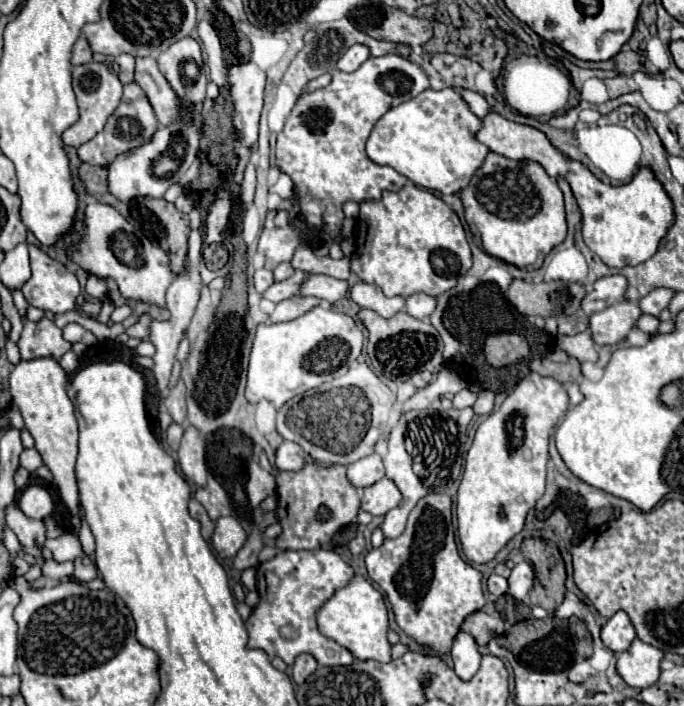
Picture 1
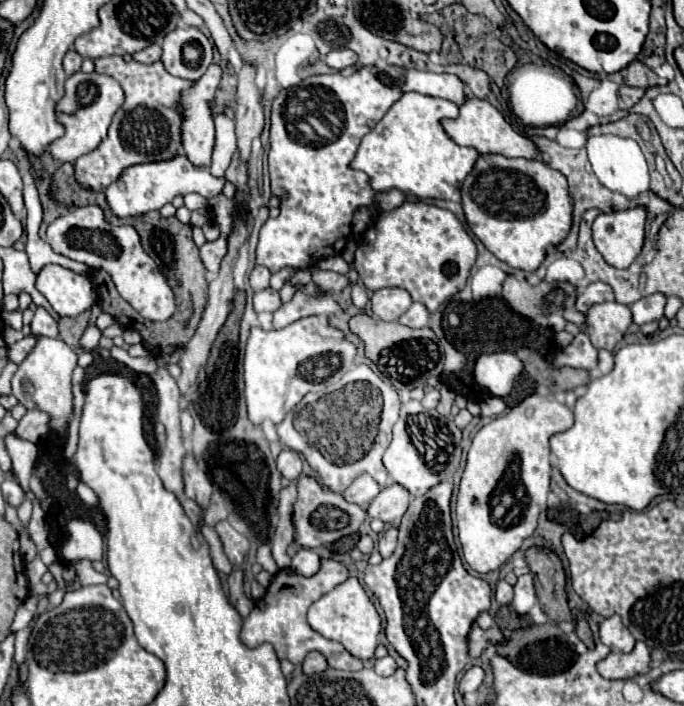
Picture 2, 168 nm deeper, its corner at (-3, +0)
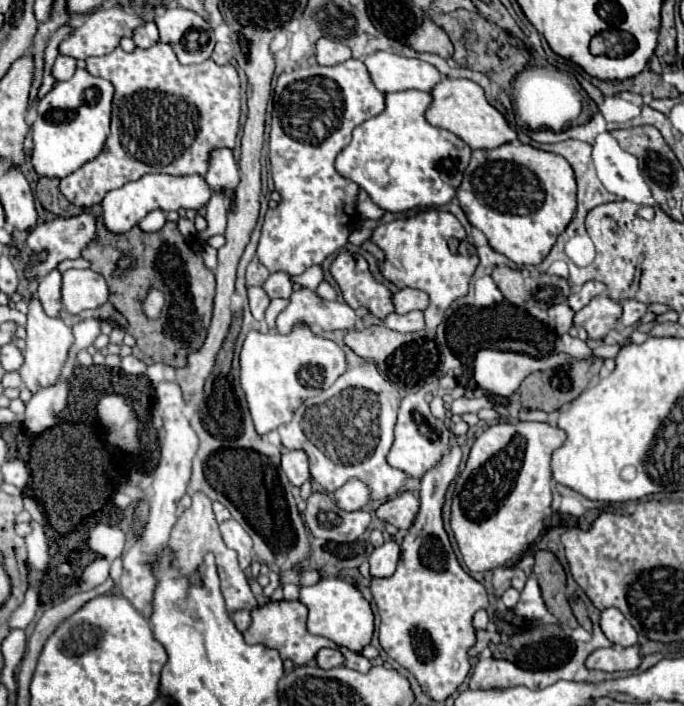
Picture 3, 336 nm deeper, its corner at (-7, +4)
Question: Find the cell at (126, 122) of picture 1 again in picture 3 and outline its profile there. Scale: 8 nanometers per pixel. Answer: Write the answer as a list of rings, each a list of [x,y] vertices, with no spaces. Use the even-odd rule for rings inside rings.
[[[157,43],[153,45],[151,49],[135,49],[133,53],[125,53],[121,47],[117,47],[113,53],[109,55],[103,55],[103,57],[91,57],[87,59],[87,71],[95,77],[103,77],[107,81],[111,81],[115,85],[115,97],[113,97],[113,117],[111,117],[111,133],[105,141],[105,147],[103,151],[87,161],[83,167],[79,167],[77,171],[73,171],[71,175],[63,177],[61,179],[61,193],[75,205],[79,207],[89,207],[93,203],[101,203],[105,193],[111,191],[111,189],[117,189],[129,181],[135,181],[139,179],[141,175],[145,173],[169,173],[169,175],[191,175],[191,173],[199,173],[199,175],[205,175],[207,171],[207,157],[209,157],[209,151],[215,149],[215,147],[233,147],[235,145],[235,137],[237,137],[237,131],[239,131],[239,115],[241,115],[241,101],[239,101],[239,77],[237,77],[237,71],[235,67],[231,65],[217,65],[213,63],[211,59],[207,59],[205,63],[201,65],[181,65],[175,57],[175,51],[171,45],[167,43]]]

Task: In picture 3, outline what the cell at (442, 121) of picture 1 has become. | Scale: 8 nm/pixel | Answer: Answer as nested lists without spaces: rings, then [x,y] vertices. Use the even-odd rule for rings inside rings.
[[[399,91],[385,95],[385,111],[361,123],[351,143],[339,153],[337,171],[365,189],[385,211],[401,213],[413,207],[439,207],[455,197],[467,169],[471,147],[447,129],[427,123],[425,111],[431,95],[425,91]]]

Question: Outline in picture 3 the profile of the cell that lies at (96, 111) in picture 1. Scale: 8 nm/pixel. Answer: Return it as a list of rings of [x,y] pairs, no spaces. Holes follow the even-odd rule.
[[[77,69],[71,79],[55,83],[55,87],[39,101],[37,117],[31,125],[35,143],[31,159],[39,175],[61,179],[99,155],[109,135],[113,93],[115,87],[111,87],[111,81],[91,75],[87,69]]]

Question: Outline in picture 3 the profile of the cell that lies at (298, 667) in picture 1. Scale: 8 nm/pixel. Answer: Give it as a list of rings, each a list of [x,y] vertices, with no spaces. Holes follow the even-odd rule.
[[[321,649],[315,657],[317,665],[323,667],[323,669],[333,669],[333,667],[339,667],[343,665],[343,655],[337,651],[337,649]]]

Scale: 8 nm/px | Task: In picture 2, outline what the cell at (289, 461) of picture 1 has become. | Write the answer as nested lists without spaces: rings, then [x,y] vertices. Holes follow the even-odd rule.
[[[283,449],[281,453],[279,453],[279,457],[277,457],[277,469],[279,469],[279,473],[285,477],[285,479],[289,479],[289,481],[297,481],[299,479],[299,475],[301,475],[301,457],[299,457],[299,453],[295,453],[295,451],[291,451],[291,449]]]

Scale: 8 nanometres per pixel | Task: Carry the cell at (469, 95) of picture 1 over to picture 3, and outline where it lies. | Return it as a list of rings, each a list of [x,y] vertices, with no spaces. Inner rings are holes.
[[[379,51],[363,61],[371,73],[371,79],[377,89],[383,93],[393,93],[393,91],[407,91],[407,89],[419,89],[419,91],[431,91],[443,75],[439,73],[437,67],[419,61],[419,59],[409,59],[403,55]]]

